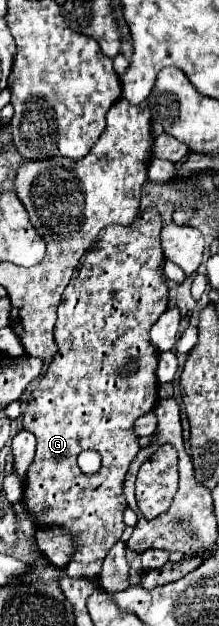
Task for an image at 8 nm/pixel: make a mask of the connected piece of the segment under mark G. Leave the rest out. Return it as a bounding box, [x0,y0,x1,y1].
[23,207,169,581]

